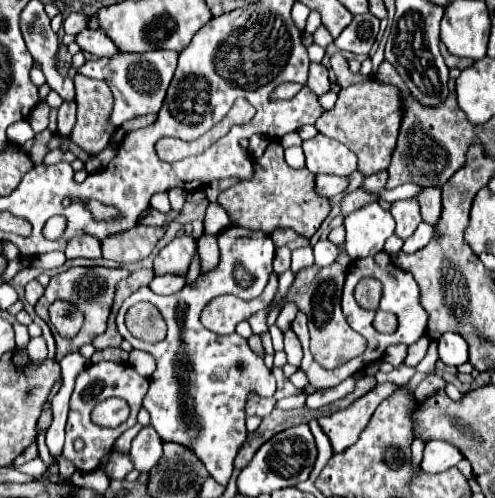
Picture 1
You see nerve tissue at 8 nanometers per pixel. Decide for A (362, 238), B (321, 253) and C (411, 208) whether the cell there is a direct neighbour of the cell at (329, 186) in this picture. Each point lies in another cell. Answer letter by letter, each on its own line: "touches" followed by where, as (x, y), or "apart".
A: apart
B: apart
C: apart

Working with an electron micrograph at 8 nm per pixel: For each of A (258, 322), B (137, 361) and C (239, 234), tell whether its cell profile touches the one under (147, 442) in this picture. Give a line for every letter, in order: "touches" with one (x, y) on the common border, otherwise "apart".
A: apart
B: apart
C: touches (156, 432)

